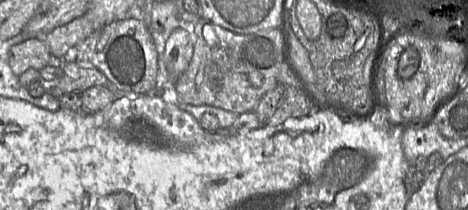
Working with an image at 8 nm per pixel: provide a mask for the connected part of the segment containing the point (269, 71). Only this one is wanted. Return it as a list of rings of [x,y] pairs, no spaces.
[[[201,18],[195,25],[195,35],[190,63],[174,84],[179,100],[195,106],[208,105],[241,114],[253,111],[263,95],[277,85],[277,75],[283,63],[284,33],[281,28],[236,34]]]

